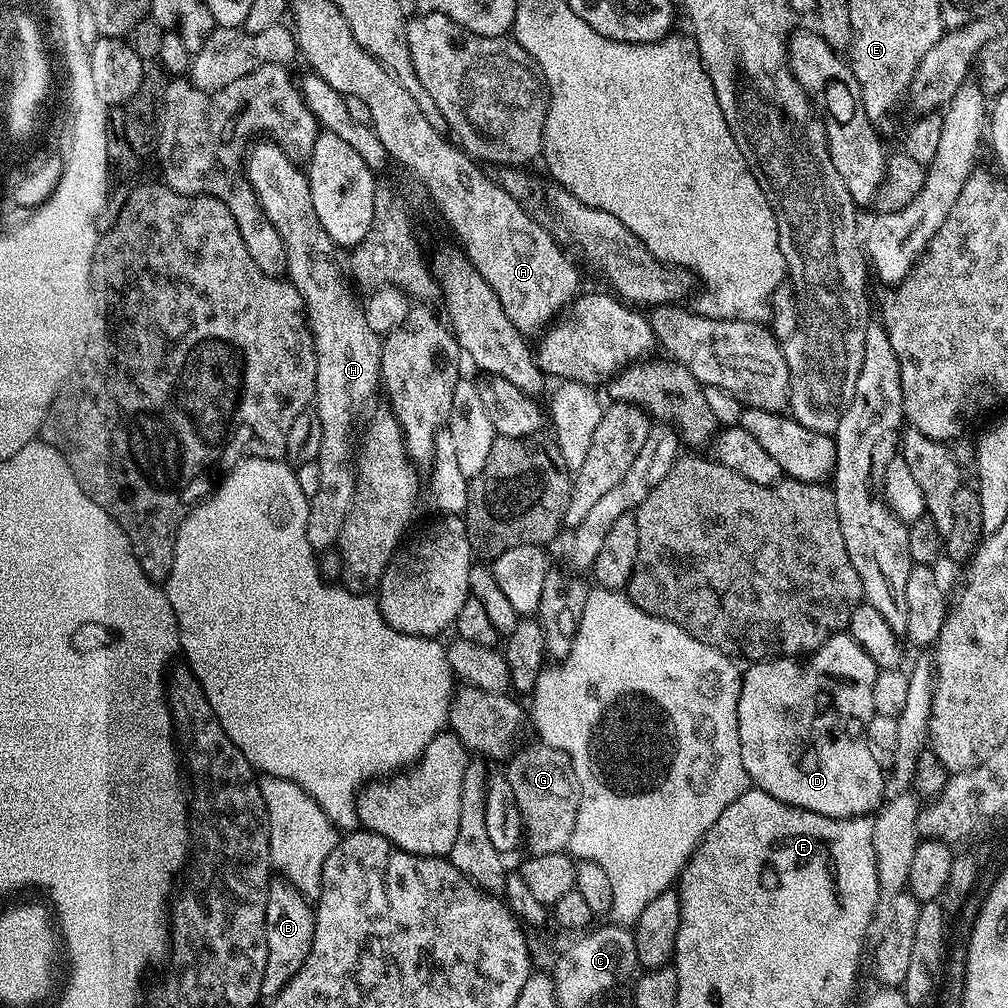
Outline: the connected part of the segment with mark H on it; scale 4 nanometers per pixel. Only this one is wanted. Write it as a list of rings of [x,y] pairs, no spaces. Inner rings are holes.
[[[260,138],[247,149],[244,173],[266,218],[274,230],[282,234],[288,258],[286,276],[304,299],[308,328],[312,331],[312,347],[316,349],[314,411],[322,422],[322,450],[315,463],[318,466],[318,482],[311,489],[308,501],[306,539],[316,553],[321,554],[339,541],[342,526],[356,497],[358,425],[361,423],[360,415],[373,407],[372,395],[382,384],[382,340],[378,333],[370,330],[364,304],[356,301],[357,293],[350,287],[341,261],[340,264],[336,261],[338,245],[332,241],[322,222],[318,222],[318,214],[314,214],[305,169],[290,159],[273,140]]]

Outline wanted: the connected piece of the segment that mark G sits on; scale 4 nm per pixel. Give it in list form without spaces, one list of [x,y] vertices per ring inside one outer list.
[[[530,744],[521,747],[506,764],[510,790],[514,790],[520,820],[524,824],[526,848],[528,844],[527,851],[537,856],[563,852],[570,842],[570,834],[574,834],[574,821],[578,819],[578,778],[574,778],[565,752],[548,744]]]

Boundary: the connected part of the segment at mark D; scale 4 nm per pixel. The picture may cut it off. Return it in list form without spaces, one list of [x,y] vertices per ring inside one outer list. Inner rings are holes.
[[[847,631],[837,632],[817,652],[804,659],[769,658],[749,663],[742,672],[738,698],[738,742],[742,746],[742,766],[746,766],[749,781],[766,794],[778,798],[778,802],[802,810],[810,810],[814,814],[822,814],[830,818],[854,818],[875,813],[886,796],[885,769],[880,768],[878,762],[874,762],[868,745],[868,724],[876,715],[874,682],[877,671],[874,658],[870,658],[870,654],[866,654],[866,650],[862,650],[862,646],[858,646],[858,642],[854,642],[854,638],[848,635]]]

